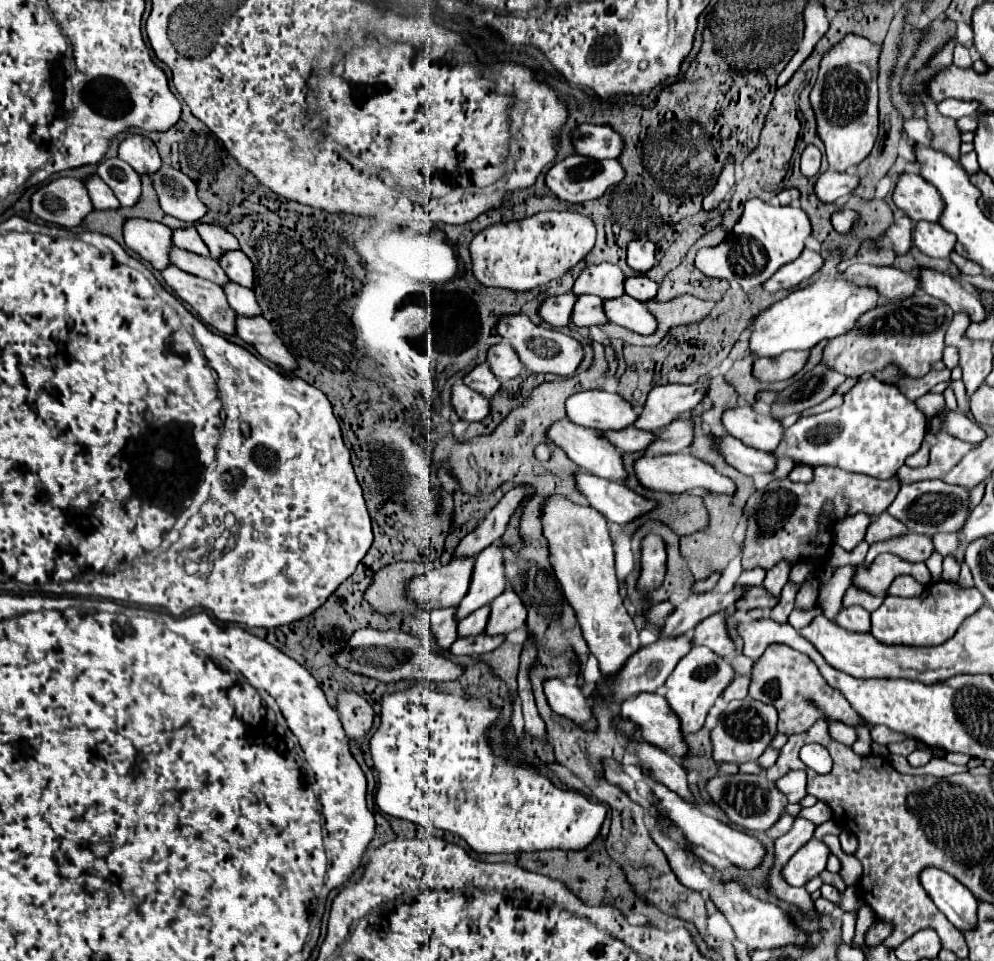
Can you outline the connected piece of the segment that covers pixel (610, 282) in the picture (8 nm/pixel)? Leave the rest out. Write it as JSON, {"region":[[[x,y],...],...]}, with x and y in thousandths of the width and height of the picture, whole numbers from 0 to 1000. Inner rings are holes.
{"region":[[[596,275],[590,277],[579,293],[575,304],[577,306],[598,306],[604,310],[620,310],[628,306],[628,283],[618,275]]]}

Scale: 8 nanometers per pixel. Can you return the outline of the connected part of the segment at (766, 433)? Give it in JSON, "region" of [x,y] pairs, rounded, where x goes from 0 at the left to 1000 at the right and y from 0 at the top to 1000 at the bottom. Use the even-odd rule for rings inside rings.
{"region":[[[755,422],[730,425],[726,429],[726,441],[732,452],[769,470],[779,468],[781,462],[787,458],[789,450],[783,437],[769,431],[761,431]]]}

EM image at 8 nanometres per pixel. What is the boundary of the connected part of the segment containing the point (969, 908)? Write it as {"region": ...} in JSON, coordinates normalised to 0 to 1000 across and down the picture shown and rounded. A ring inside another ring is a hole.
{"region":[[[930,903],[924,912],[928,924],[946,949],[964,966],[980,966],[982,961],[982,934],[970,920],[946,903]]]}

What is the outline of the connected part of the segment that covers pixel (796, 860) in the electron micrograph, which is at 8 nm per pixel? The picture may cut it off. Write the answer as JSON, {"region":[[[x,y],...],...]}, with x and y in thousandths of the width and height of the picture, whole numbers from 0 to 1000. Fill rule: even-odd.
{"region":[[[813,874],[787,903],[787,914],[795,922],[809,922],[815,914],[823,912],[831,903],[831,893],[833,893],[835,882],[827,874]]]}

